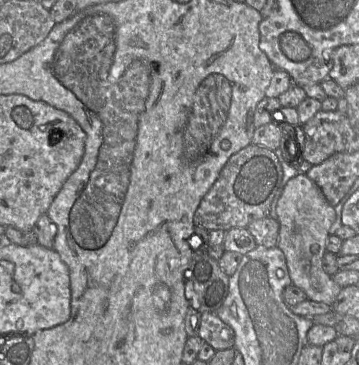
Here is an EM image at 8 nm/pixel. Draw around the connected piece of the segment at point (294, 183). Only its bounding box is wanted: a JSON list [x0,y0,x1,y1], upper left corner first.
[275,174,341,305]

